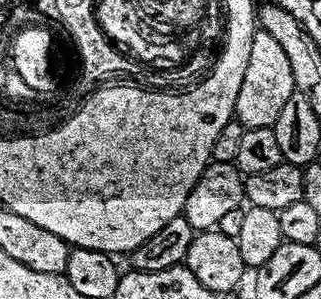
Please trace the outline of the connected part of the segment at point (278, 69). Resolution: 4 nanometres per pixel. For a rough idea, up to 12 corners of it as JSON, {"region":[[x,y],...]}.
{"region":[[252,35],[234,117],[271,128],[295,93],[284,47]]}

